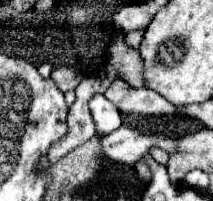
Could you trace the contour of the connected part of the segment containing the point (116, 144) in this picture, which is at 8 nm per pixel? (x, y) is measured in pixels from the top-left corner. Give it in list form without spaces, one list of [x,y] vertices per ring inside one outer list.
[[[123,125],[121,129],[105,135],[101,139],[101,145],[103,145],[103,153],[109,159],[113,159],[117,163],[133,165],[135,161],[145,157],[151,147],[161,147],[163,151],[173,153],[173,149],[177,149],[177,139],[165,137],[161,133],[143,135],[141,131]]]

